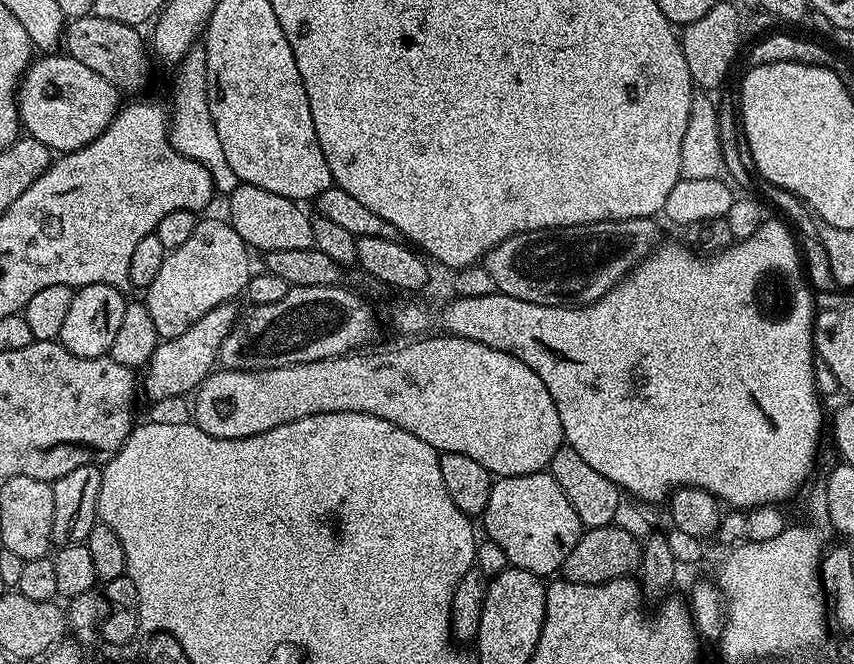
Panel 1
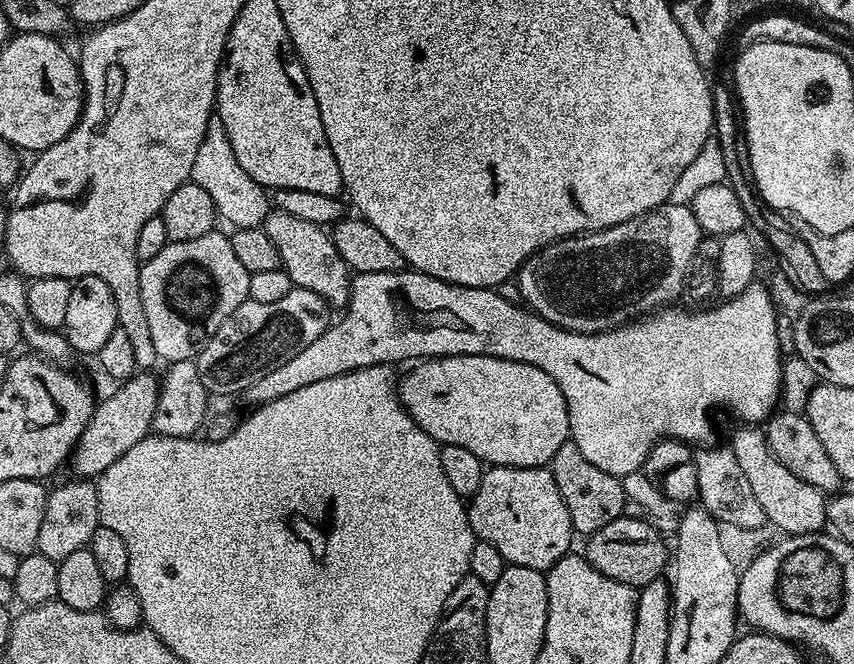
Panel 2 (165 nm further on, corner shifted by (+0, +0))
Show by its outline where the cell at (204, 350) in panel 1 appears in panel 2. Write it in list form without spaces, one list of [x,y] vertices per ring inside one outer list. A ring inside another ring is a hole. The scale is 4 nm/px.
[[[148,370],[137,371],[129,380],[117,383],[113,387],[116,389],[97,403],[70,457],[70,468],[72,464],[77,477],[100,477],[110,466],[114,466],[114,462],[118,462],[118,458],[122,458],[122,454],[126,454],[126,450],[130,450],[130,446],[138,446],[138,442],[153,431],[152,419],[158,406],[160,380],[152,375]]]

